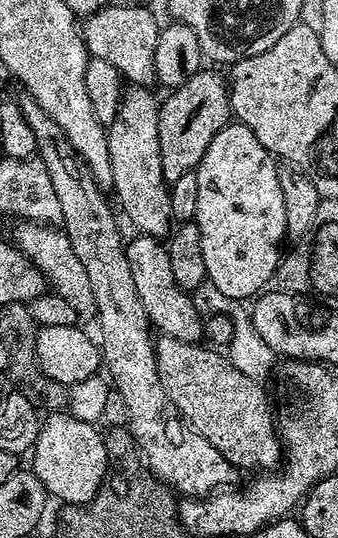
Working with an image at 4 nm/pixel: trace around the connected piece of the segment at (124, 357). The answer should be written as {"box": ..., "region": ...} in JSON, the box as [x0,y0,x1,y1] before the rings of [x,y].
{"box":[19,94,235,497],"region":[[[22,94],[19,102],[23,117],[27,117],[27,125],[31,125],[35,132],[37,155],[43,165],[47,165],[51,185],[59,197],[59,206],[63,209],[61,227],[71,241],[71,249],[75,249],[75,257],[83,261],[83,273],[91,277],[91,293],[95,293],[97,306],[95,322],[101,362],[104,370],[109,370],[112,386],[127,405],[127,426],[133,435],[133,444],[151,474],[160,483],[173,488],[178,496],[204,497],[228,488],[235,468],[226,461],[223,453],[219,453],[219,449],[215,449],[215,445],[211,445],[211,441],[194,431],[177,414],[175,405],[171,405],[167,397],[167,389],[163,389],[163,381],[159,381],[155,335],[143,309],[143,301],[139,301],[135,280],[131,278],[131,265],[127,265],[125,252],[126,240],[121,239],[121,231],[117,228],[114,204],[105,200],[108,199],[106,192],[97,184],[91,169],[83,157],[79,157],[71,141],[67,141],[67,133],[59,129],[59,125],[30,95]]]}

